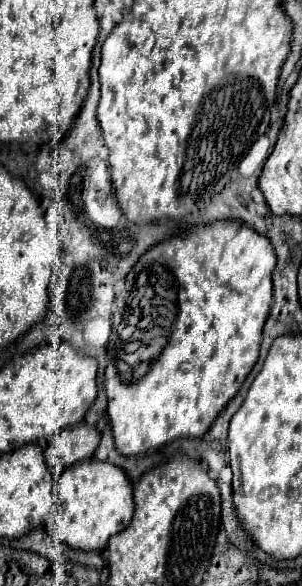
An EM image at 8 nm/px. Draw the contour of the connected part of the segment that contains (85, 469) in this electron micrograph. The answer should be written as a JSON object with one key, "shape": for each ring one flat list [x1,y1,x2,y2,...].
{"shape":[[79,461,57,479,57,515,53,519,53,539,83,551,101,551,111,535,123,531,133,517,131,479,117,465,105,461]]}

